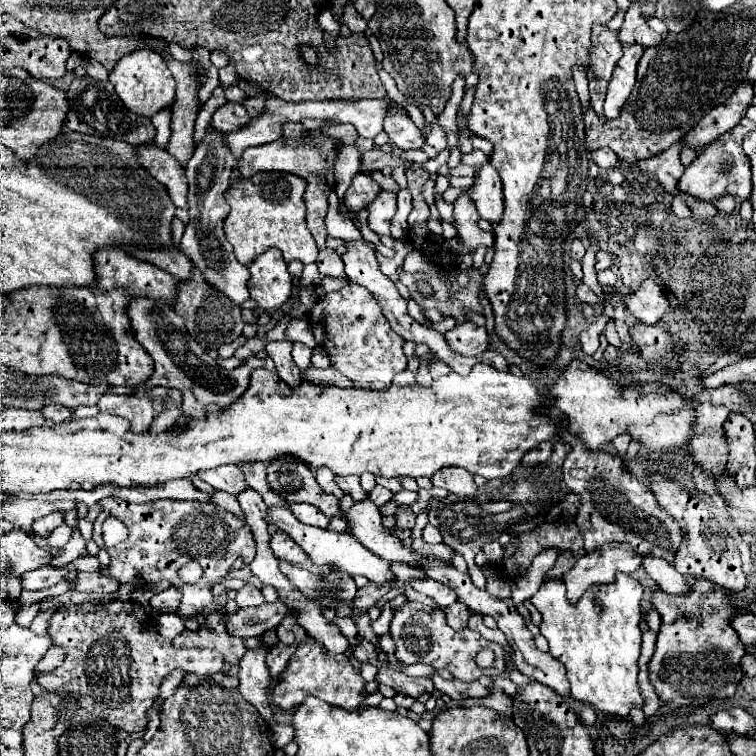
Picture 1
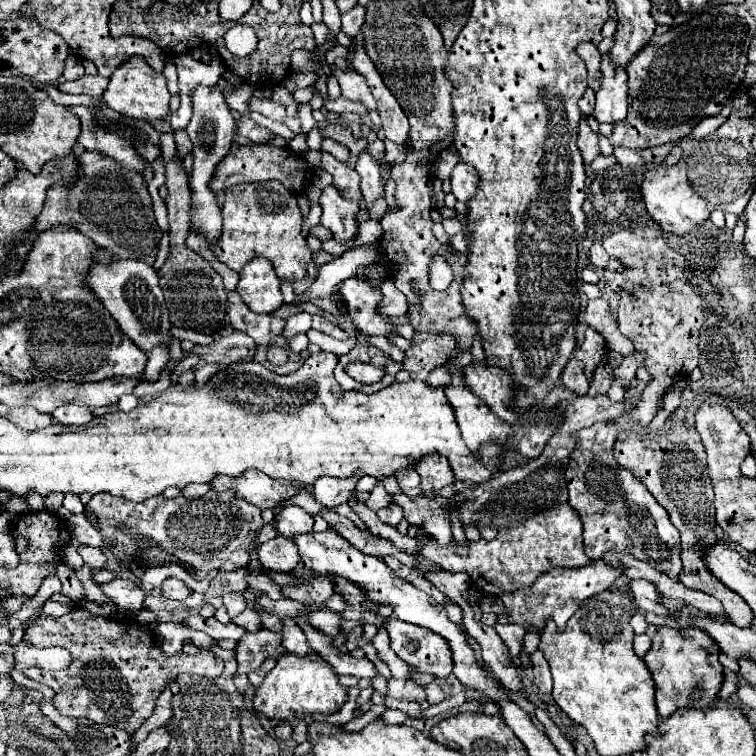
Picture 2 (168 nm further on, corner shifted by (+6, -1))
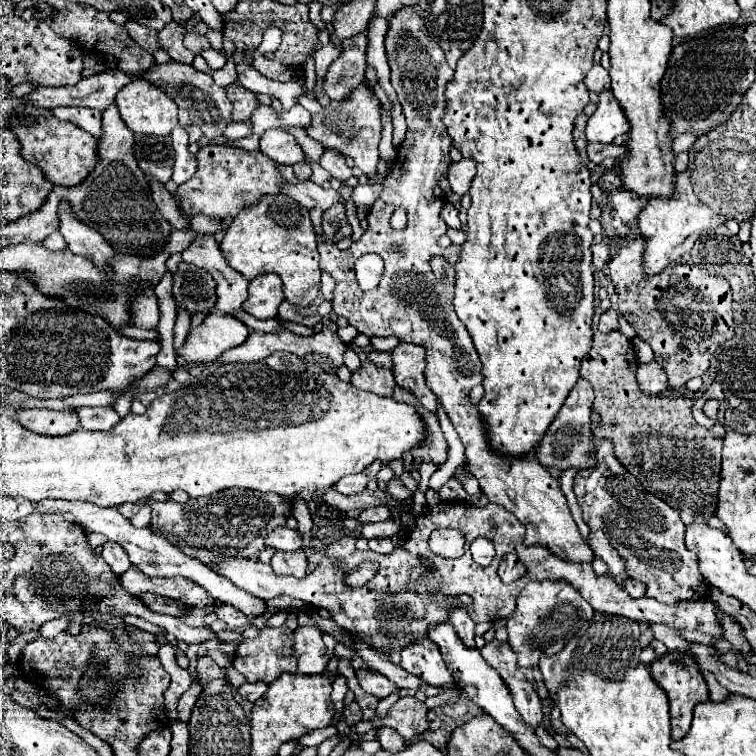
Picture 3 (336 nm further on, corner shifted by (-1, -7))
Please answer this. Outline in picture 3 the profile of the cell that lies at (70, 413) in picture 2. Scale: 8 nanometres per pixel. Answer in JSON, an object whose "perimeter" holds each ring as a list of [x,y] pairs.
{"perimeter":[[[78,408],[78,416],[84,430],[112,430],[120,420],[114,408]]]}

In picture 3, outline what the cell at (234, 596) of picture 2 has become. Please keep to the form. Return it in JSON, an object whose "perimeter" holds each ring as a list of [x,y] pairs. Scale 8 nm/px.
{"perimeter":[[[220,604],[216,608],[216,614],[222,622],[226,622],[230,630],[244,630],[248,626],[248,618],[238,608],[232,608],[230,604]]]}

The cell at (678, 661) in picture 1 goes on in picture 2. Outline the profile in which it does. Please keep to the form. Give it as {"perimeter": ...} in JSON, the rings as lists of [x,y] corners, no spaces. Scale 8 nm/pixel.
{"perimeter":[[[659,626],[653,636],[653,646],[643,660],[655,682],[655,700],[661,718],[667,718],[681,708],[709,710],[709,706],[717,700],[721,682],[725,680],[717,644],[709,638],[709,634],[697,628],[689,628],[685,634],[669,626]]]}

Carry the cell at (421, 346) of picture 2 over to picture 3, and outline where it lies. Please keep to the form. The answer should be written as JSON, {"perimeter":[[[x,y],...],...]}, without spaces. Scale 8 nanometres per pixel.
{"perimeter":[[[398,344],[392,350],[392,372],[396,376],[396,386],[412,392],[424,408],[436,414],[438,404],[434,392],[426,386],[424,380],[426,368],[426,350],[416,344]]]}

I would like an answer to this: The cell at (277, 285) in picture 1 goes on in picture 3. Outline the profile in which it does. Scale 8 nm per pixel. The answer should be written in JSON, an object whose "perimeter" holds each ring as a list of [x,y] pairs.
{"perimeter":[[[260,274],[248,286],[248,298],[244,310],[258,320],[268,320],[278,316],[278,306],[284,300],[282,284],[276,274]]]}

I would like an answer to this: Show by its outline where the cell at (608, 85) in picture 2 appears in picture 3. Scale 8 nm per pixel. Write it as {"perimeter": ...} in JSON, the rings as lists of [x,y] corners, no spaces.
{"perimeter":[[[604,90],[600,94],[600,102],[596,112],[588,118],[586,126],[586,140],[588,142],[600,142],[600,144],[612,144],[616,136],[626,134],[630,128],[622,108],[616,104],[610,90]]]}

